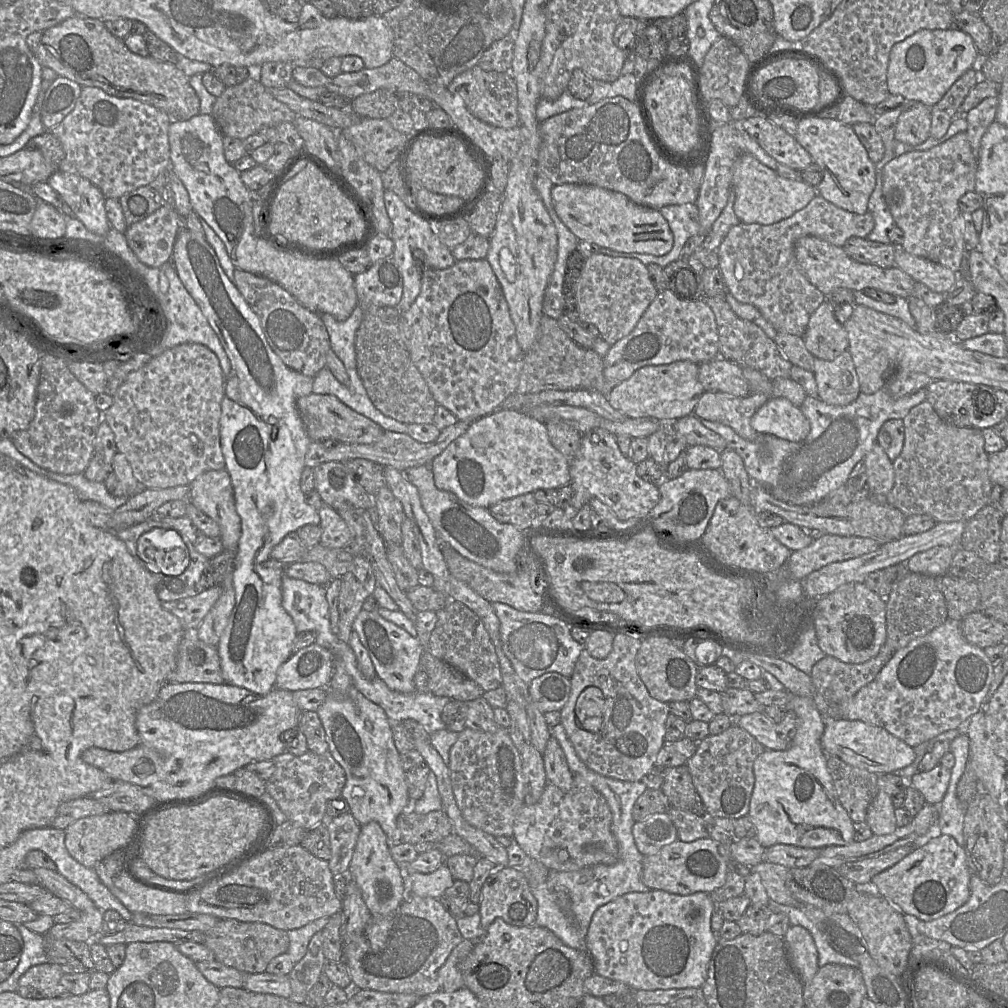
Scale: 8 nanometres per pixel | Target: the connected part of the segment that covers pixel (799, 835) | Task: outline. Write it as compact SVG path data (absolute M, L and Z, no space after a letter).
M791 696L791 700L788 703L787 710L793 710L797 716L797 731L795 736L793 737L791 744L785 750L768 750L765 749L763 753L761 753L754 761L753 764L753 771L754 771L754 787L753 792L750 799L750 806L748 817L750 821L756 827L756 840L763 846L764 848L773 846L775 844L789 844L794 845L802 848L824 848L827 846L845 846L854 841L853 838L853 821L851 820L850 816L846 812L846 810L842 807L841 803L839 802L831 776L827 769L827 761L826 761L826 754L821 745L821 738L825 728L825 718L816 708L813 700L808 697L801 697L801 696Z

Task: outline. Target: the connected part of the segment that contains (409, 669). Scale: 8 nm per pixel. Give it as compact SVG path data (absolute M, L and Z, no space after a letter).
M363 609L355 618L352 627L367 650L376 675L386 683L388 688L400 693L416 692L414 675L420 668L420 658L426 650L418 638L411 636L403 628L384 619L377 612Z

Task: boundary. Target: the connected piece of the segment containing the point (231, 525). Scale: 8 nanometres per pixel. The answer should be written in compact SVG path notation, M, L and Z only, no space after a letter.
M226 469L207 471L193 480L188 502L218 524L224 549L238 549L241 518L236 511L231 477Z

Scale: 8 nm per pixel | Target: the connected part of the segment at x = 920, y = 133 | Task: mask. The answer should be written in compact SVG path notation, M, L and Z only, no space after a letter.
M905 101L895 128L894 139L907 145L919 145L930 137L931 107L919 101Z

